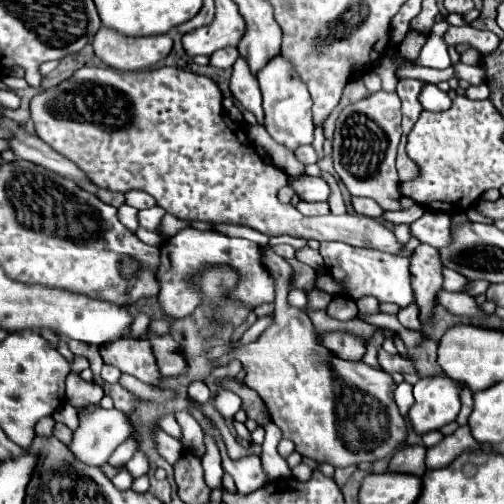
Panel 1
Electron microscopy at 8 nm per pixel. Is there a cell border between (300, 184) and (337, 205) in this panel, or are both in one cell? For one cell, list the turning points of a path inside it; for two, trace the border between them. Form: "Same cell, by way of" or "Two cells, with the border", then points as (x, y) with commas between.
Two cells, with the border (320, 177), (323, 178), (323, 180), (325, 180), (331, 188), (331, 193), (329, 198), (327, 199), (327, 202)

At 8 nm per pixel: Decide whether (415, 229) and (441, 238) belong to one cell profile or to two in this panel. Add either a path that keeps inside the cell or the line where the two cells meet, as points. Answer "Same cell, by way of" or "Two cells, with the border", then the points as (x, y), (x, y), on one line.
Same cell, by way of (439, 238)

